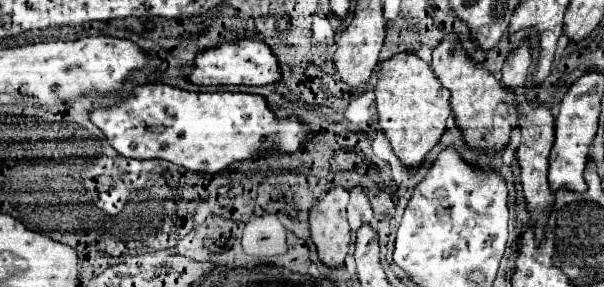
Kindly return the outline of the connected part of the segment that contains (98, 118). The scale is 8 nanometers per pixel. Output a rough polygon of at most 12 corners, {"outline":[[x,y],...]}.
{"outline":[[148,83],[90,111],[124,157],[220,173],[316,133],[262,95]]}

